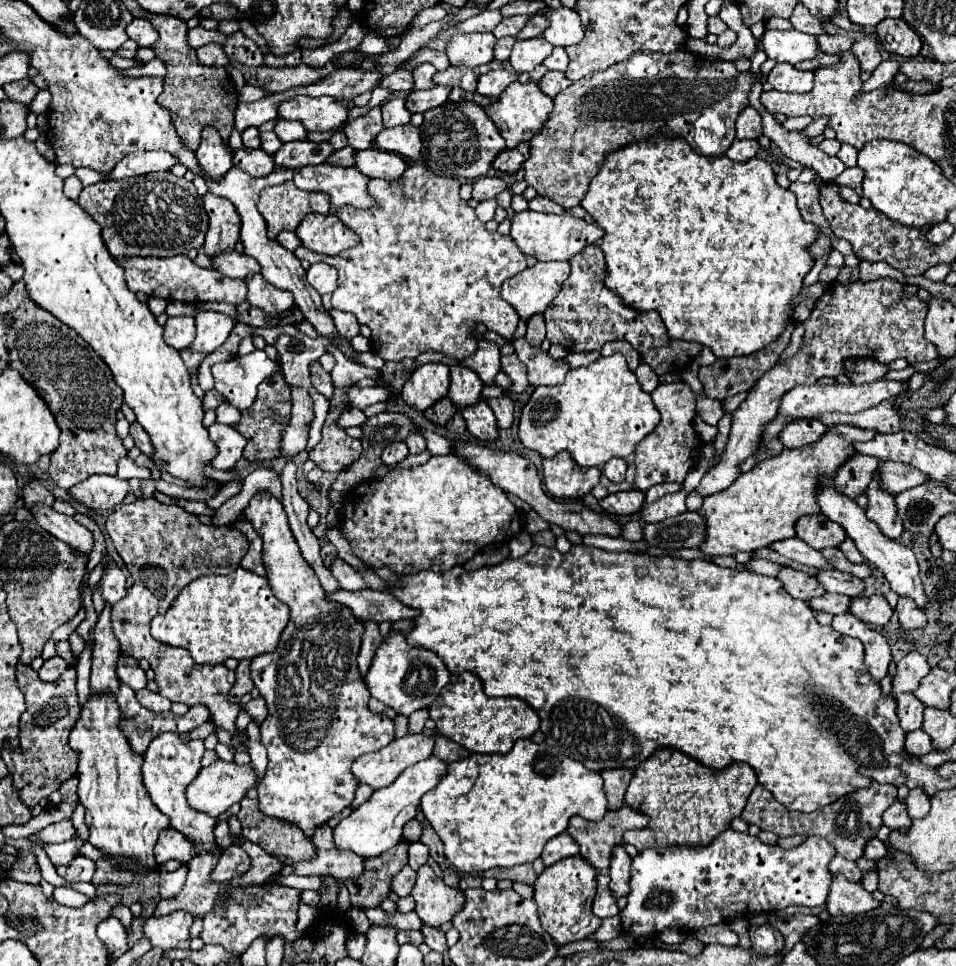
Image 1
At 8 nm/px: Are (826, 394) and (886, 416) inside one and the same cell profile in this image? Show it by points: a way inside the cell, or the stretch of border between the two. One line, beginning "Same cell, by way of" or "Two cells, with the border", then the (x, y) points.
Two cells, with the border (817, 418), (823, 414), (835, 412), (843, 414), (861, 413), (866, 409), (879, 405), (886, 399), (897, 396)

